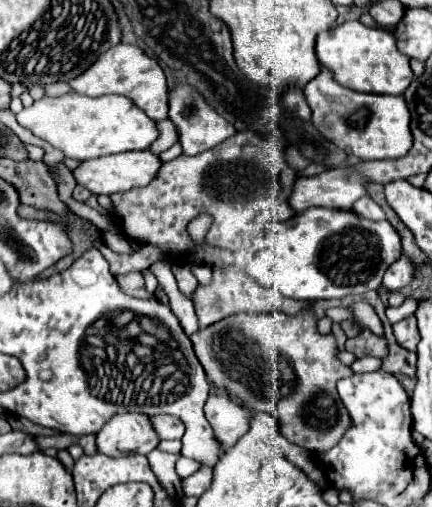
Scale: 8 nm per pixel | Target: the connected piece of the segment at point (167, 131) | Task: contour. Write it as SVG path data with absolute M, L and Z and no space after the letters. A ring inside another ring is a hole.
M169 118L157 122L157 128L159 128L161 136L159 136L159 138L151 144L151 148L149 148L153 154L161 154L163 150L167 150L167 148L171 148L173 144L177 144L177 128L173 126L173 122L169 122Z

